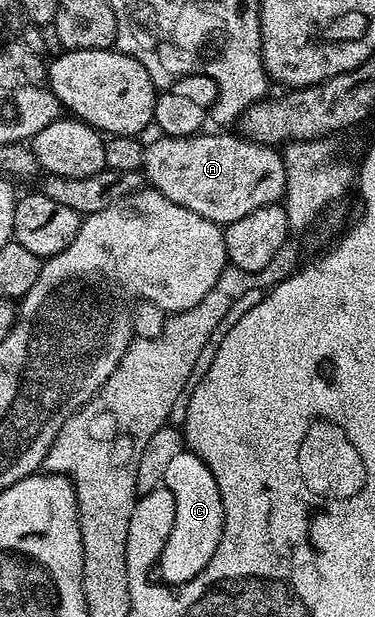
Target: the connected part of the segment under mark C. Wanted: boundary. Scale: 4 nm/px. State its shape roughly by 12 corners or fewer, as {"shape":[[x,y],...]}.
{"shape":[[190,450],[162,482],[176,515],[156,567],[190,582],[211,562],[226,512],[215,476]]}

